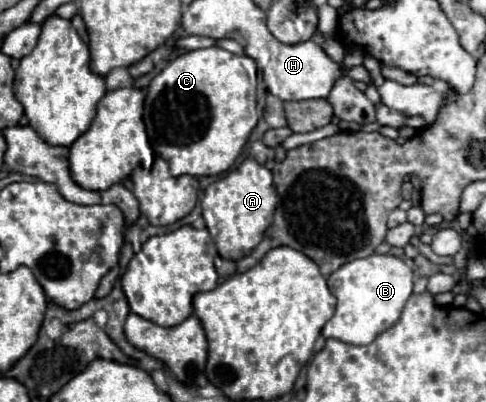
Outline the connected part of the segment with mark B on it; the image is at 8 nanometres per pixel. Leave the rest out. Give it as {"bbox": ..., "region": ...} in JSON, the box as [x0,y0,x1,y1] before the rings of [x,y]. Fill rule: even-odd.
{"bbox":[322,253,414,345],"region":[[[390,253],[370,255],[344,263],[328,277],[328,287],[336,295],[338,305],[334,317],[324,325],[322,335],[326,339],[334,337],[352,345],[372,343],[376,335],[380,335],[400,319],[400,313],[408,297],[412,295],[412,281],[414,271],[410,269],[410,265]]]}

